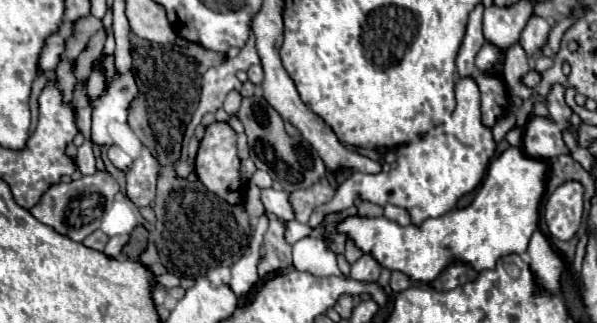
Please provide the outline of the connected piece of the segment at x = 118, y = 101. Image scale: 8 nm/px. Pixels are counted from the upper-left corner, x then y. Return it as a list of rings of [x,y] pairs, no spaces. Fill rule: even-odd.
[[[113,57],[103,61],[107,71],[107,89],[93,105],[93,141],[97,145],[111,145],[111,137],[107,135],[107,125],[111,121],[127,121],[127,107],[137,95],[137,85],[133,73],[115,75]]]

